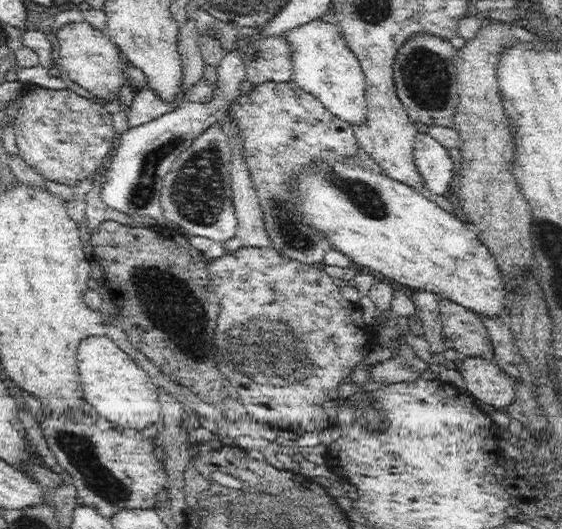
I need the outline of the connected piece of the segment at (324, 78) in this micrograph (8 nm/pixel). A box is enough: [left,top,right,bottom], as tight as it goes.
[287,18,368,126]

